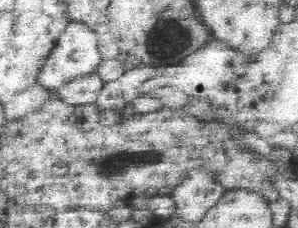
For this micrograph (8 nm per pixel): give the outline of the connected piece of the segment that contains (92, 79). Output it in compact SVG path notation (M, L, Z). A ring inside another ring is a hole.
M96 73L79 75L60 85L54 95L67 105L83 106L96 101L102 83Z

